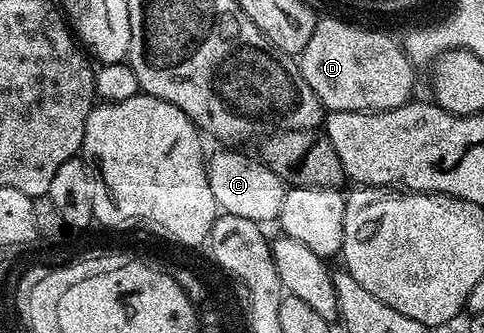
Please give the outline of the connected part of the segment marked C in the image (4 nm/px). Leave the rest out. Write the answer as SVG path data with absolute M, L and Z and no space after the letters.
M225 146L208 157L205 165L207 182L211 186L211 194L215 194L215 202L218 209L224 215L234 216L235 218L251 218L256 224L264 225L265 220L276 221L280 208L283 207L283 198L285 197L286 183L275 175L266 164L256 155L248 156L245 150L234 150L232 147Z

